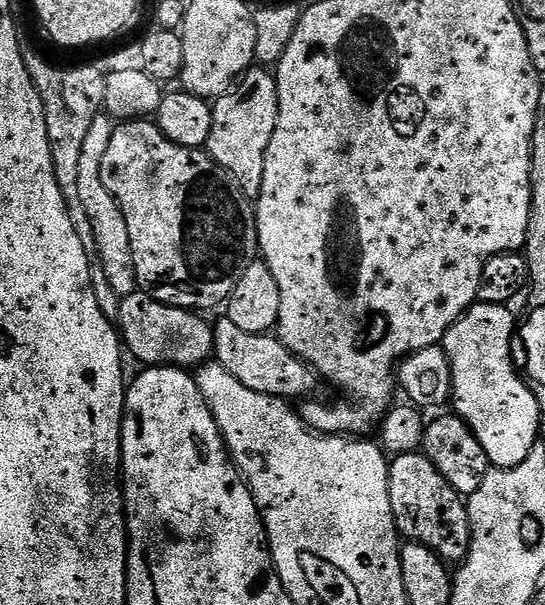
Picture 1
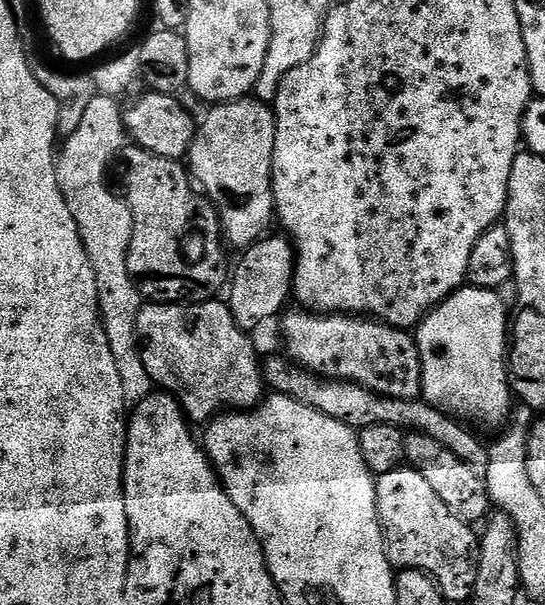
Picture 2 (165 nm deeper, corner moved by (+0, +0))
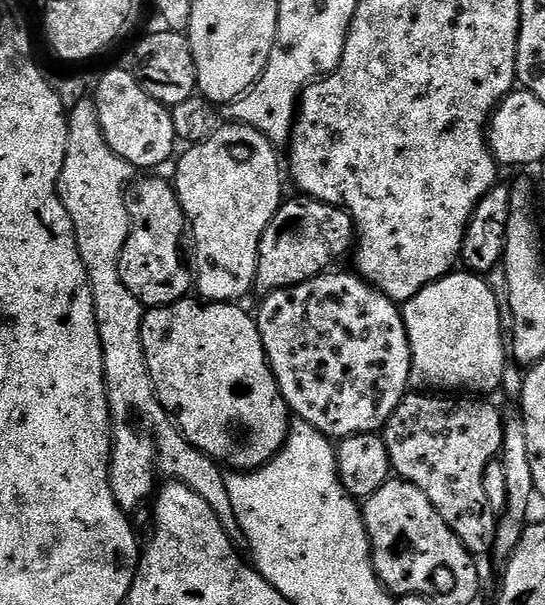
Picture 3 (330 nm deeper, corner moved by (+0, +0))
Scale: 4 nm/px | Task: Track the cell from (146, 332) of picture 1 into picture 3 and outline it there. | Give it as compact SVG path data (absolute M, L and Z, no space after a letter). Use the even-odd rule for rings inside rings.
M185 298L161 308L148 308L145 311L140 337L144 347L144 361L148 367L148 373L156 391L156 397L160 405L164 407L164 411L172 417L176 427L180 429L181 436L189 444L193 444L198 451L212 457L217 464L225 469L238 472L254 472L257 468L261 468L263 464L269 464L278 455L280 448L286 442L290 427L288 404L282 398L282 394L278 390L278 382L268 365L266 350L262 346L262 338L258 334L258 326L253 313L251 311L243 312L240 309L241 305L236 302L205 302L200 298L192 299Z

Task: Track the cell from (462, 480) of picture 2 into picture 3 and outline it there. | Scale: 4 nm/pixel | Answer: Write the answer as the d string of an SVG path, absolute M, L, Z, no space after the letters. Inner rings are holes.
M408 394L404 400L390 414L384 423L382 435L386 442L386 450L390 454L392 472L399 479L408 480L442 514L446 526L454 530L454 534L471 552L473 557L481 558L487 552L491 553L496 541L497 513L486 502L486 489L482 486L482 474L486 466L497 459L500 449L504 447L504 421L505 417L492 404L487 404L484 398L452 398L456 400L443 400L440 394Z

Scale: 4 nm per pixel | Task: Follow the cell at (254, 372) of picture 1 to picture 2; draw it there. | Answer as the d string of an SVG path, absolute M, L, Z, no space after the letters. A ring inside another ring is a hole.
M283 355L272 356L265 359L262 364L264 383L273 393L289 396L346 426L357 430L366 426L394 426L402 428L412 434L434 438L443 448L450 450L459 460L466 462L470 470L478 475L487 477L488 474L488 449L487 443L483 444L475 436L471 427L465 426L454 416L447 416L442 409L428 404L422 398L403 400L382 396L378 392L371 392L361 384L352 384L348 380L325 380L322 376L315 376L298 364L289 362Z

